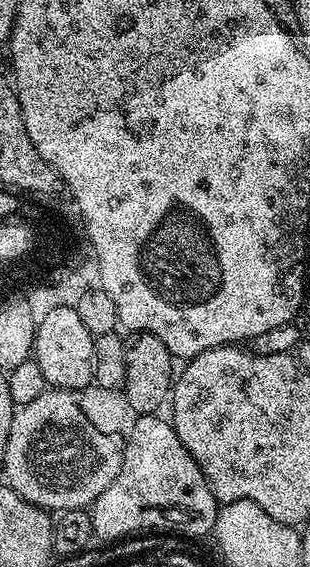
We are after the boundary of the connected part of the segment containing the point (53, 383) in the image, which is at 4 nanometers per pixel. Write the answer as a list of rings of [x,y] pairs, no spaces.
[[[70,304],[50,308],[44,319],[36,322],[32,358],[40,364],[47,387],[82,392],[86,385],[89,387],[93,383],[94,339],[95,335],[84,328],[78,309]]]

